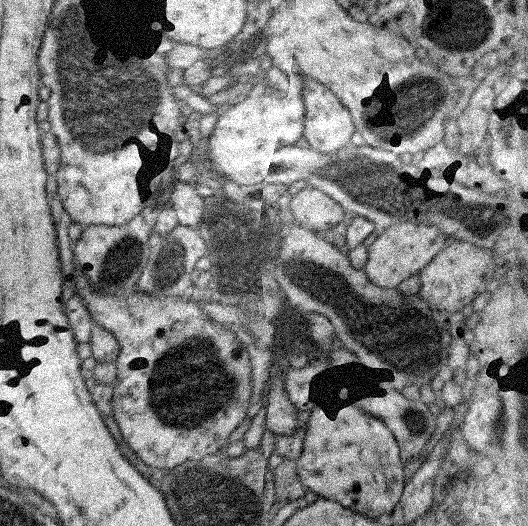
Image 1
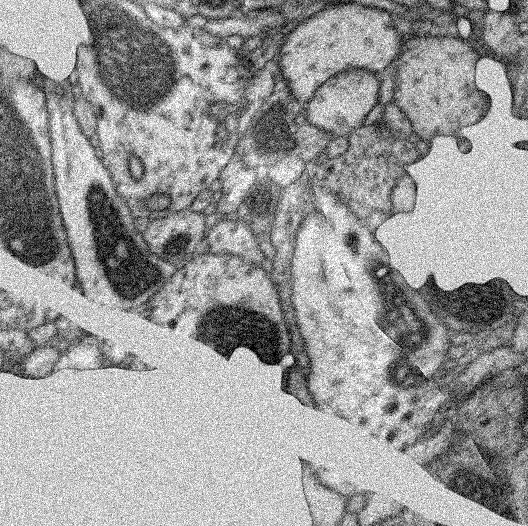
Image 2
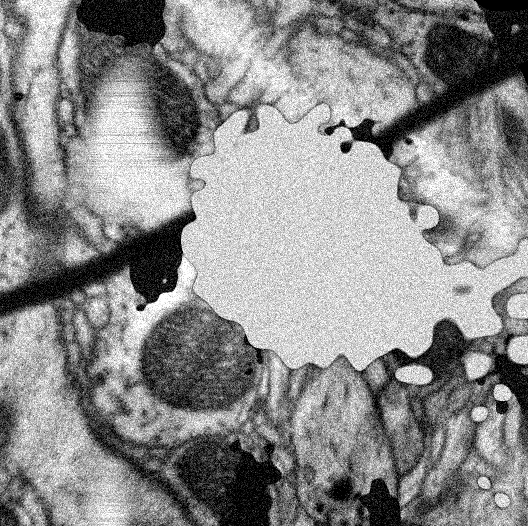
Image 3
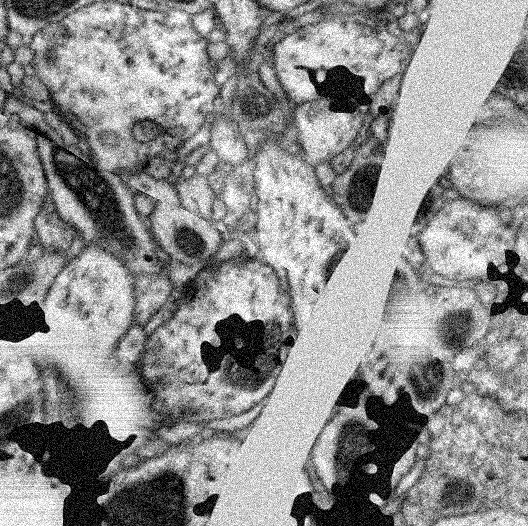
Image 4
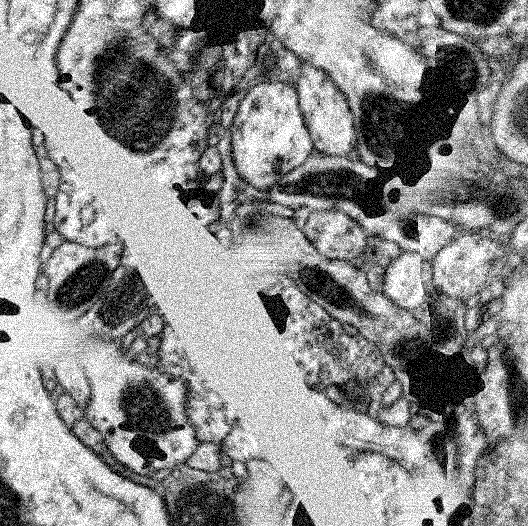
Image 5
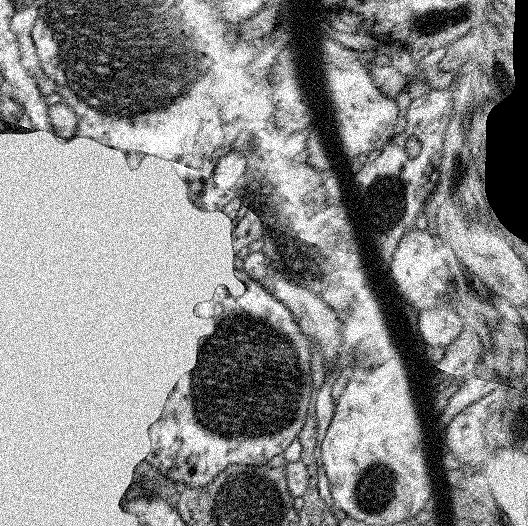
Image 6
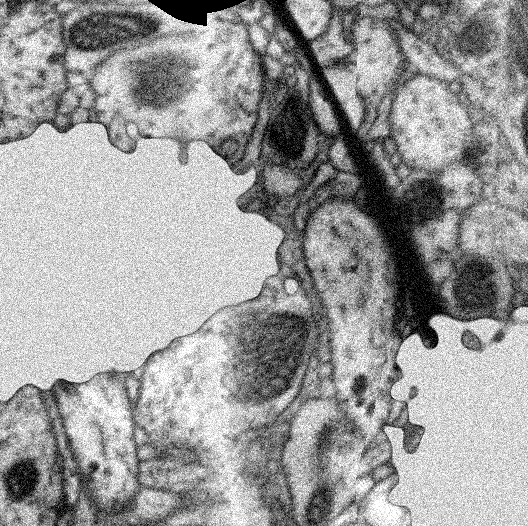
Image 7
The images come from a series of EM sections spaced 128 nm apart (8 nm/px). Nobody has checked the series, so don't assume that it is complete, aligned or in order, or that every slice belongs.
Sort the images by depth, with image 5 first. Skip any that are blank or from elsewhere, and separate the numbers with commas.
5, 1, 3, 6, 2, 7, 4

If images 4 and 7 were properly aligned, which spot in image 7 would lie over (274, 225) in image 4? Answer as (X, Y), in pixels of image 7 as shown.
(326, 233)

